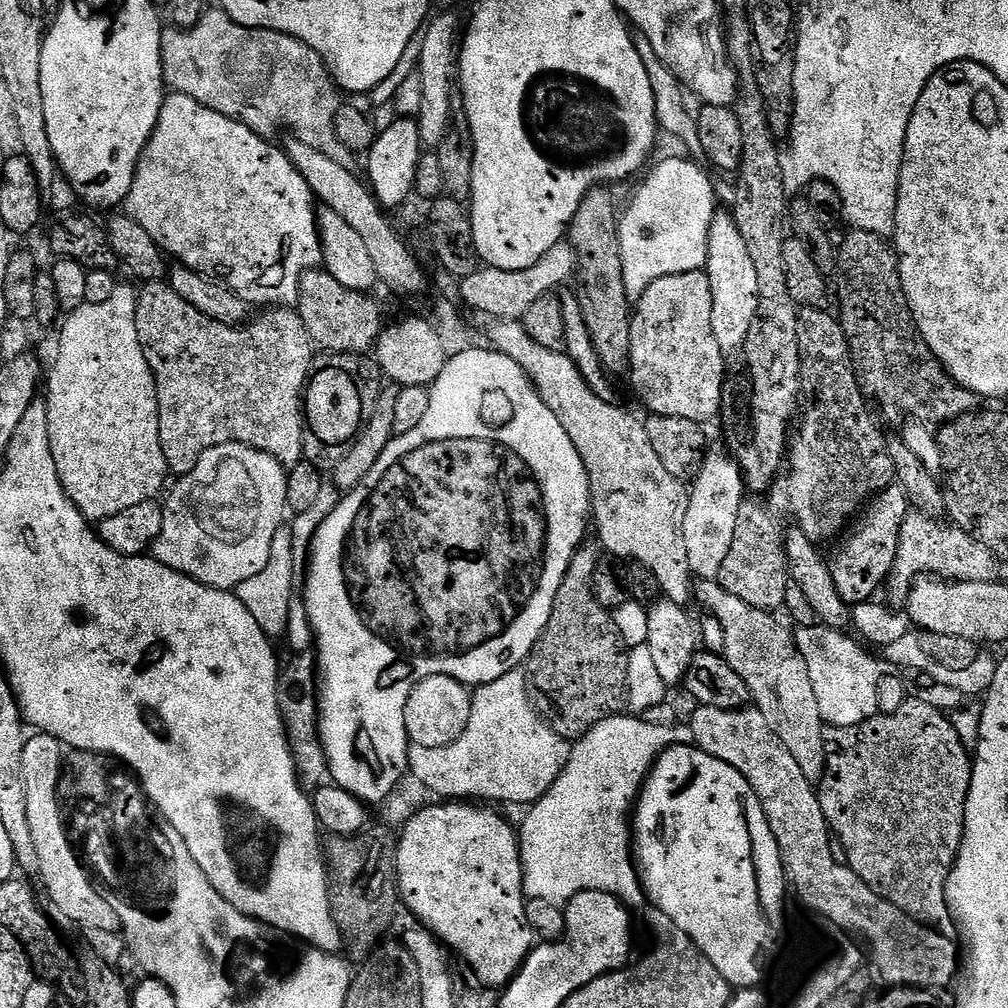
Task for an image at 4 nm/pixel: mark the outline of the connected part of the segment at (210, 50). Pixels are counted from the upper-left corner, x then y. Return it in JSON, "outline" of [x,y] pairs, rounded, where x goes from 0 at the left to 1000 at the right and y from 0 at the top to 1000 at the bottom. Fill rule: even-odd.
{"outline":[[[221,10],[203,11],[202,17],[191,28],[168,27],[161,38],[163,82],[171,91],[180,91],[204,105],[243,123],[248,129],[263,137],[273,136],[273,131],[283,127],[293,138],[319,149],[339,165],[349,167],[351,153],[339,143],[333,132],[333,114],[339,102],[339,91],[323,62],[304,42],[288,34],[263,28],[245,28],[228,19]]]}

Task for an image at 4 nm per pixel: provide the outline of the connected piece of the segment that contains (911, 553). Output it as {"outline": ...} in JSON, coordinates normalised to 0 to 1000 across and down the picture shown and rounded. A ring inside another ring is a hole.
{"outline":[[[905,506],[899,518],[895,518],[895,526],[891,530],[891,550],[879,576],[882,600],[896,600],[900,596],[902,583],[920,571],[941,577],[985,577],[989,574],[990,557],[987,550],[971,540],[962,529],[934,516],[928,511]]]}

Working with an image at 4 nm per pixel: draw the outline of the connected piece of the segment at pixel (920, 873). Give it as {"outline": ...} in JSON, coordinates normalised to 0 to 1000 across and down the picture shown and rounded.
{"outline":[[[902,692],[897,695],[887,708],[878,710],[871,708],[863,712],[858,718],[851,720],[839,720],[838,722],[817,723],[817,747],[819,748],[819,760],[817,761],[817,773],[813,775],[812,789],[815,808],[819,812],[824,828],[834,833],[836,842],[839,843],[841,860],[859,875],[859,879],[866,881],[872,889],[882,893],[887,899],[912,913],[918,919],[937,919],[933,917],[941,916],[942,906],[940,903],[940,892],[938,891],[938,879],[944,866],[944,860],[948,858],[948,849],[952,845],[952,836],[956,834],[956,809],[958,808],[958,796],[960,785],[964,775],[964,759],[966,757],[962,746],[956,742],[951,735],[950,726],[944,719],[943,713],[936,710],[925,698],[917,694]]]}

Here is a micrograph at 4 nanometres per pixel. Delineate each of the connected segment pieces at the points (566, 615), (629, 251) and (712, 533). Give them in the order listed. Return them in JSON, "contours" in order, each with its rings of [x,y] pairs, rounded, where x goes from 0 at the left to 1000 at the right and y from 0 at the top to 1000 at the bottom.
{"contours":[[[[586,539],[576,540],[565,554],[565,562],[558,573],[558,581],[554,581],[554,589],[550,589],[546,617],[542,617],[522,656],[522,670],[532,705],[539,710],[541,716],[548,719],[548,723],[559,734],[564,736],[575,735],[591,717],[597,716],[603,710],[612,709],[620,701],[623,685],[621,669],[624,644],[621,642],[621,636],[615,632],[608,608],[598,603],[587,588],[589,565],[597,548],[590,539]]],[[[667,155],[664,159],[657,160],[651,168],[648,166],[638,176],[639,184],[632,188],[631,195],[623,202],[623,207],[620,210],[618,207],[614,215],[617,277],[621,279],[624,299],[635,298],[637,292],[641,292],[641,284],[645,284],[645,280],[653,280],[653,276],[661,276],[665,272],[693,270],[702,261],[704,220],[712,209],[708,179],[690,164],[693,162],[689,158],[675,155]]],[[[703,447],[694,468],[686,477],[683,489],[683,505],[679,519],[681,554],[685,554],[688,572],[708,575],[713,572],[716,558],[724,550],[724,538],[728,538],[728,522],[732,518],[732,506],[740,495],[738,471],[721,447]]]]}

